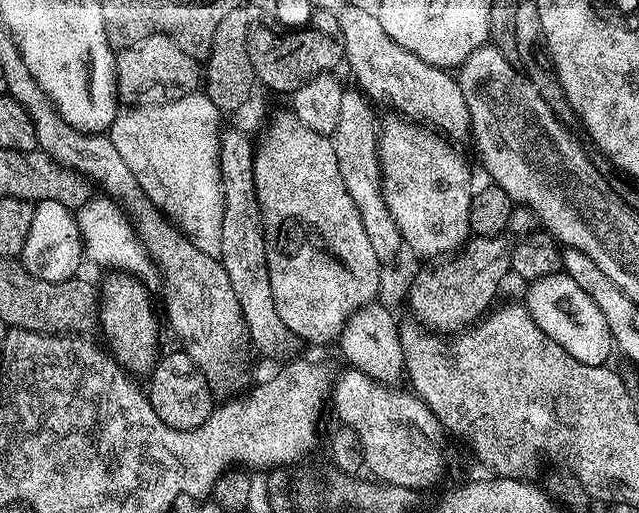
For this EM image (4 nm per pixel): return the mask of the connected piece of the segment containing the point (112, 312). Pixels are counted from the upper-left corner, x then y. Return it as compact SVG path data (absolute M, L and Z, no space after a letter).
M112 272L108 279L104 282L104 290L102 286L102 297L98 302L98 315L100 314L100 326L104 329L104 338L107 349L110 351L116 363L122 367L129 375L144 374L151 375L152 369L155 368L160 350L160 322L162 326L162 318L152 307L152 298L148 295L148 290L136 278L131 278L132 274L128 272Z

